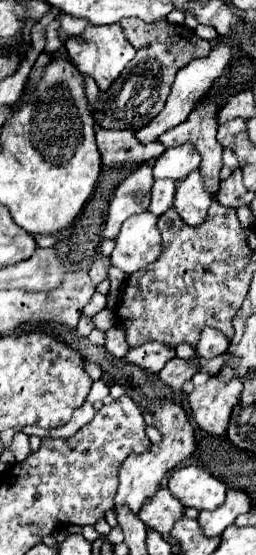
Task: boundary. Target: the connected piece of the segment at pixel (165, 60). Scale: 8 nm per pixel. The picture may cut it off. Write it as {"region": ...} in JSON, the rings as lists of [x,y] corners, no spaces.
{"region":[[[123,18],[121,24],[127,32],[129,42],[133,46],[139,46],[137,54],[125,66],[119,78],[107,90],[99,92],[97,104],[91,112],[99,128],[115,128],[115,130],[129,128],[137,132],[139,128],[149,124],[153,116],[157,116],[163,110],[163,104],[165,104],[165,98],[169,96],[175,74],[185,64],[189,64],[189,60],[207,56],[211,50],[211,44],[199,38],[193,30],[171,24],[169,20],[145,22],[141,18]]]}

